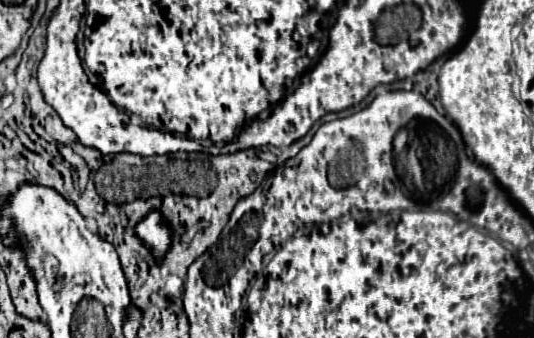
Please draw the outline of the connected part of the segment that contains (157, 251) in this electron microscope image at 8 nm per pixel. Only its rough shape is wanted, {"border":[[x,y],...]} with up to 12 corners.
{"border":[[151,209],[133,233],[163,263],[173,229],[161,209]]}

